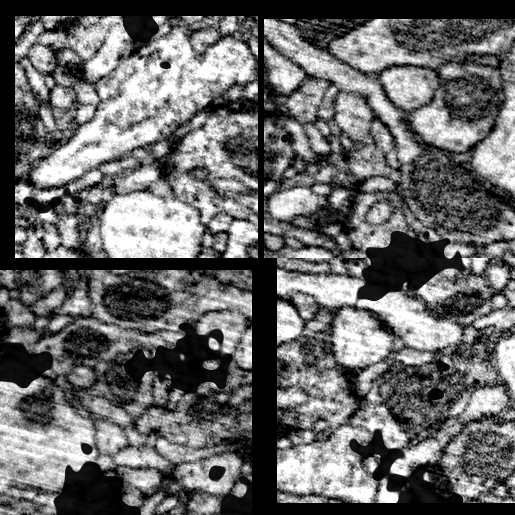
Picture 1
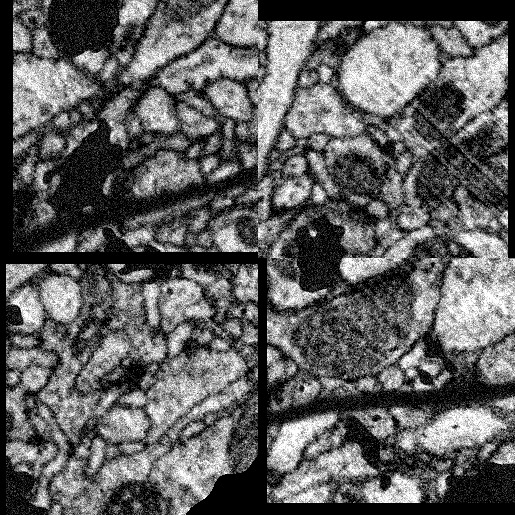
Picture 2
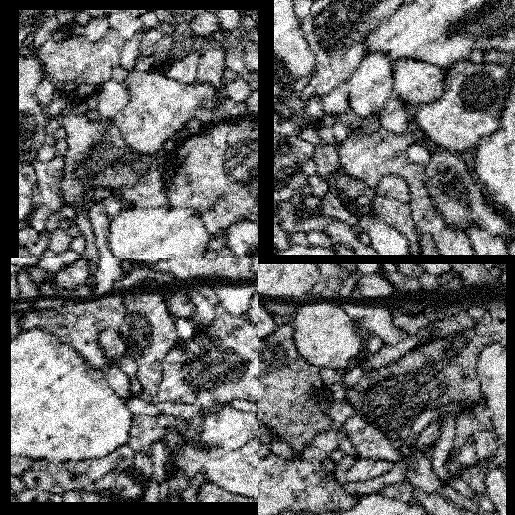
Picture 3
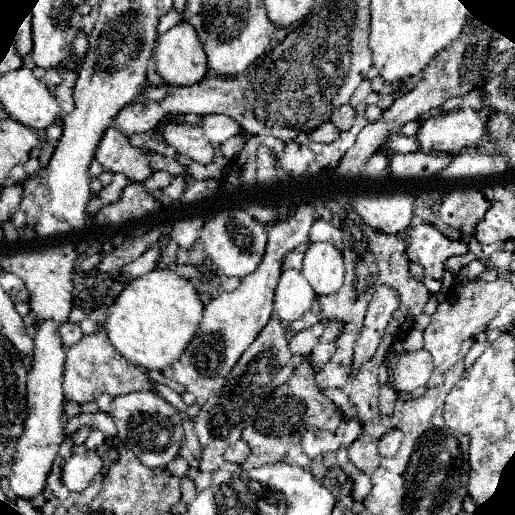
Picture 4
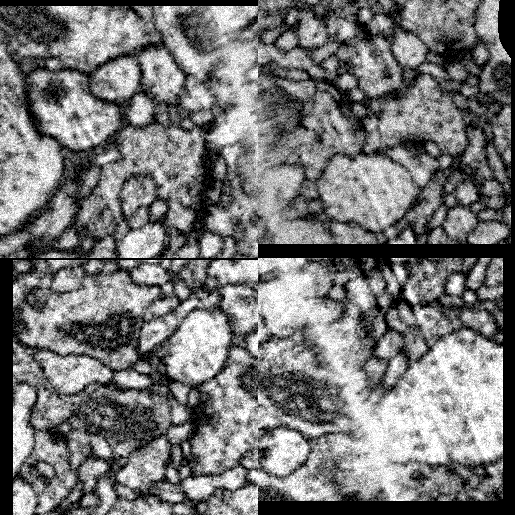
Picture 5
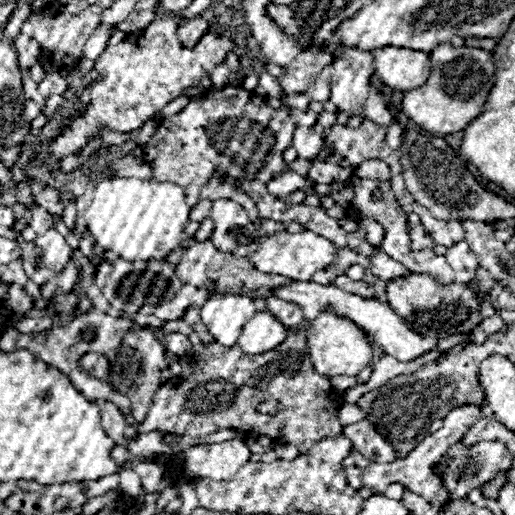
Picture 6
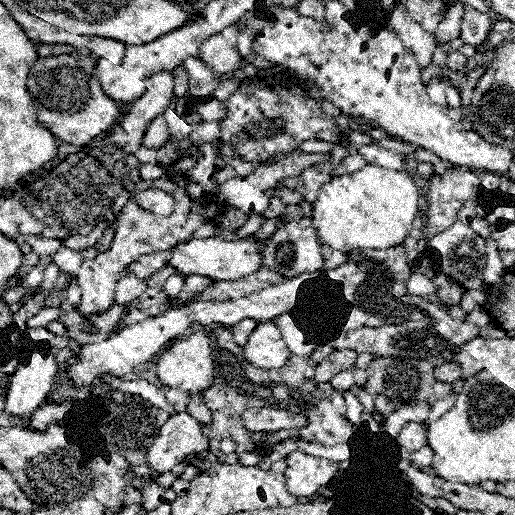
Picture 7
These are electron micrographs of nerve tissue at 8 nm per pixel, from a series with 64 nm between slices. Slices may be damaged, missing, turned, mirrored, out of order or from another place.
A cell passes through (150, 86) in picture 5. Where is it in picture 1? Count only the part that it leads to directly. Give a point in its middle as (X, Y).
(351, 116)

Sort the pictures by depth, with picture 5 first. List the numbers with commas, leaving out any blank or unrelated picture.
5, 3, 6, 1, 7, 2, 4

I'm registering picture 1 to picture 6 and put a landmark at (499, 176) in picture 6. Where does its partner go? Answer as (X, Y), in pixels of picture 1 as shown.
(505, 195)

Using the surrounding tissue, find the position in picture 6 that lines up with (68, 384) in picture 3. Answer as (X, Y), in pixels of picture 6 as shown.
(58, 407)

